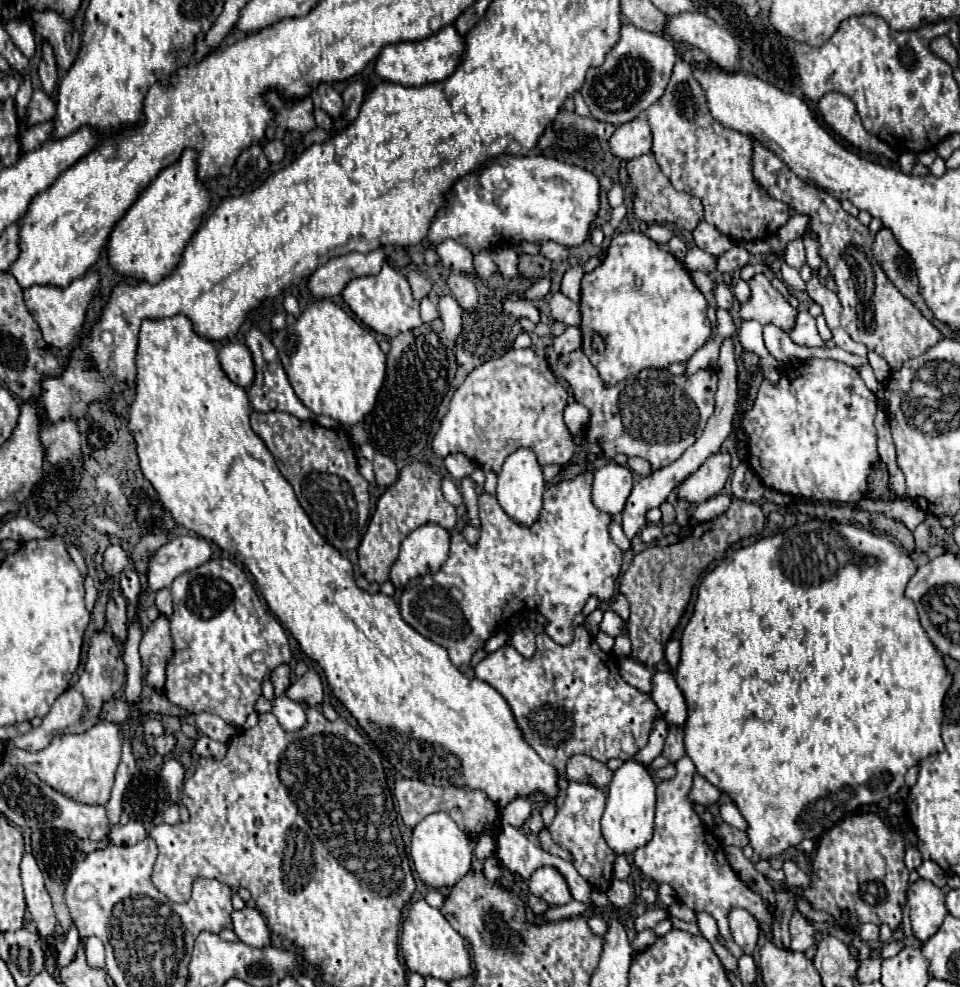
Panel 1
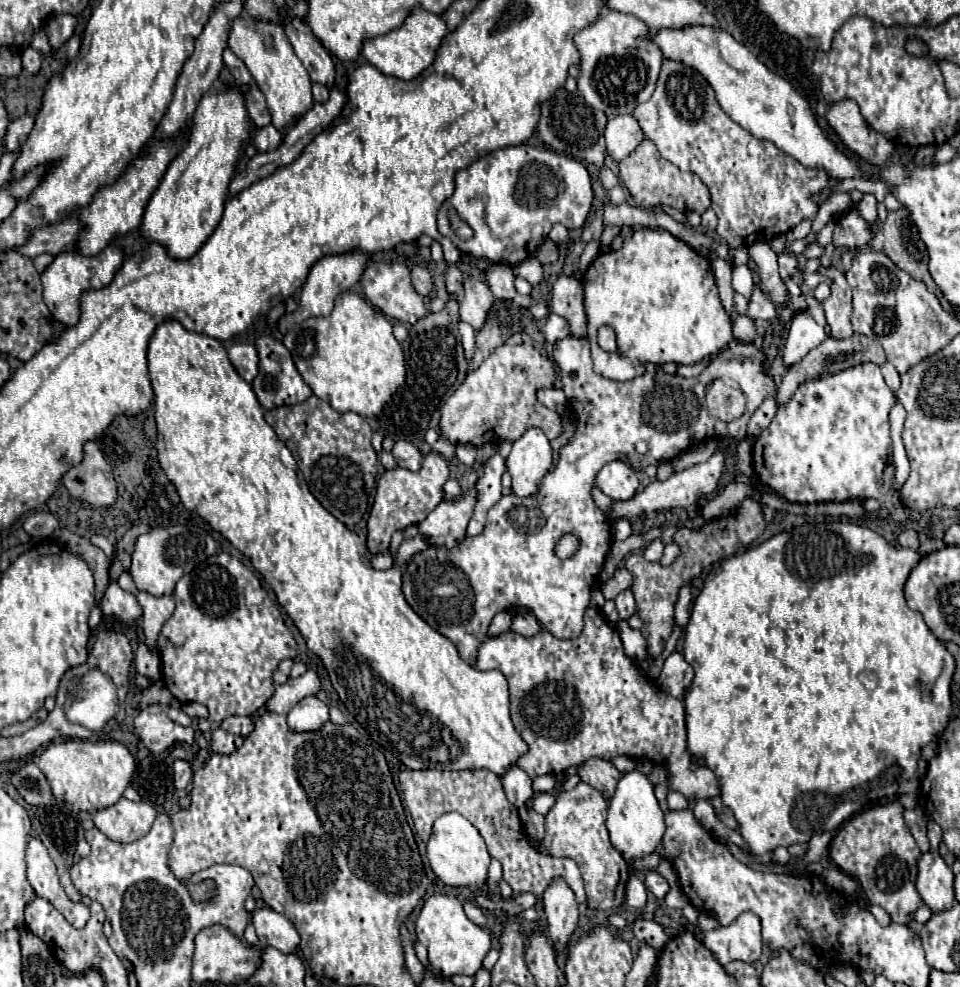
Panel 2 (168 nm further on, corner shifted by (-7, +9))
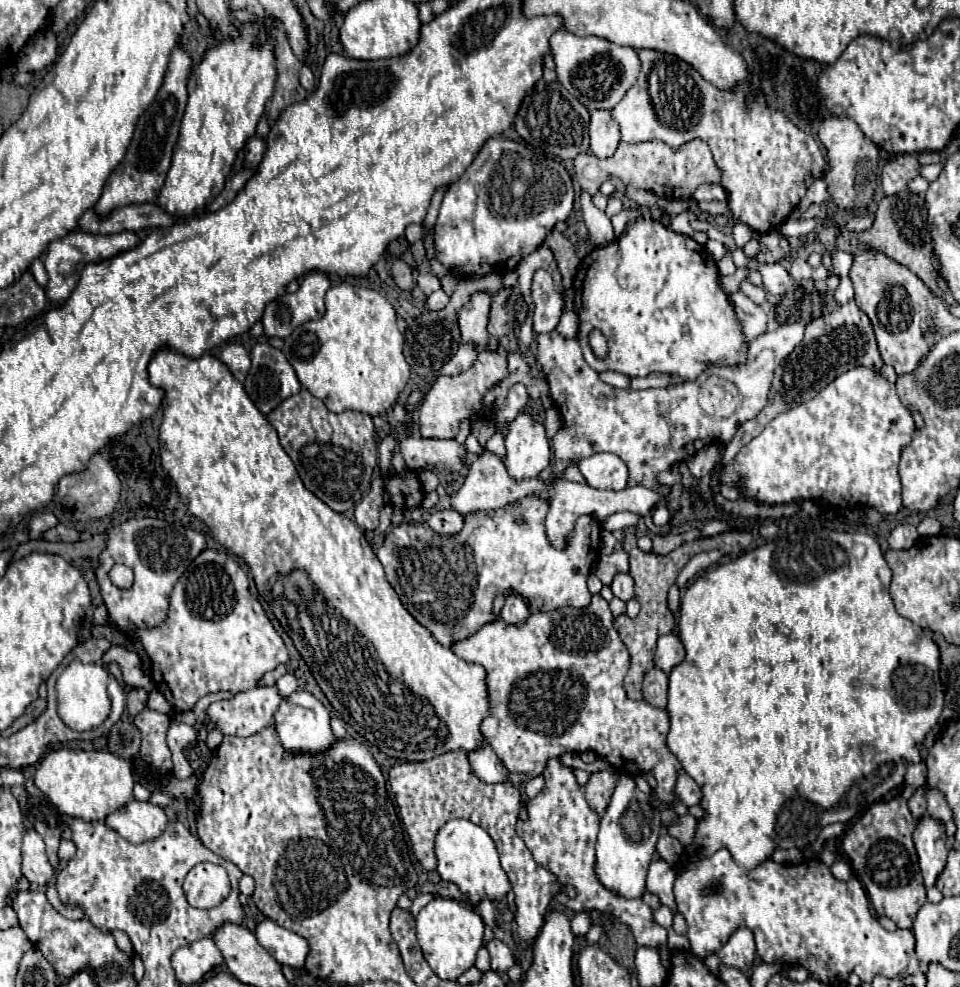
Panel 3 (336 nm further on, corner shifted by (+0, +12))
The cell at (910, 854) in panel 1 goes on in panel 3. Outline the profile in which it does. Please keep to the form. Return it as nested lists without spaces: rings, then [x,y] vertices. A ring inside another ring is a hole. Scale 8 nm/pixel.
[[[917,788],[915,794],[909,798],[909,810],[915,818],[915,822],[925,814],[927,808],[926,792],[923,788]]]

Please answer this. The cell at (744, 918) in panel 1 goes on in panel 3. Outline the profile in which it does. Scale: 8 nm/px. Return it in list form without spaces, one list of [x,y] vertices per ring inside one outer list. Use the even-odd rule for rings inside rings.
[[[737,928],[729,940],[723,944],[723,948],[717,952],[719,960],[725,966],[747,970],[755,960],[755,940],[753,932],[749,928]]]

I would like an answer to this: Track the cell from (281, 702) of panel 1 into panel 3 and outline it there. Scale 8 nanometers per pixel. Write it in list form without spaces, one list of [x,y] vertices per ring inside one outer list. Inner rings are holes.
[[[297,690],[289,698],[285,698],[275,712],[275,728],[279,734],[281,744],[291,752],[323,752],[333,744],[335,736],[329,726],[329,710],[309,692]]]

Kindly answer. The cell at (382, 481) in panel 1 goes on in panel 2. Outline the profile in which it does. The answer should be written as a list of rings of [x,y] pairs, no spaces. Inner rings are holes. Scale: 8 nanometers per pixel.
[[[396,441],[394,449],[392,449],[394,457],[396,457],[396,463],[404,469],[410,469],[410,471],[418,471],[422,467],[422,459],[424,455],[420,453],[420,449],[408,441]]]

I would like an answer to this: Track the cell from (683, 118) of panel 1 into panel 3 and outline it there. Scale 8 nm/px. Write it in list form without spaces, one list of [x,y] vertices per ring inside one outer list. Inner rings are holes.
[[[639,50],[641,58],[641,72],[637,84],[625,94],[625,98],[611,110],[613,118],[621,126],[621,140],[627,144],[637,142],[665,142],[673,150],[679,150],[683,144],[699,138],[707,142],[713,152],[713,160],[721,170],[721,186],[727,194],[727,214],[713,216],[717,226],[733,228],[735,224],[745,224],[753,232],[767,234],[777,230],[791,212],[803,200],[809,184],[823,176],[825,172],[825,156],[819,150],[813,136],[801,132],[783,112],[771,110],[763,104],[751,102],[749,106],[743,104],[743,86],[737,86],[733,92],[723,92],[713,88],[709,82],[701,78],[695,68],[687,68],[687,62],[679,60],[677,56],[663,54],[657,50]],[[653,84],[659,88],[659,100],[653,100],[651,90]]]

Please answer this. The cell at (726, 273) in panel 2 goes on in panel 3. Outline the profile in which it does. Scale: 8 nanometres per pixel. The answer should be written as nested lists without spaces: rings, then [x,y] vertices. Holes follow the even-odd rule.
[[[737,268],[737,272],[733,274],[733,276],[719,276],[719,284],[721,284],[721,288],[727,292],[727,294],[733,294],[737,288],[739,288],[739,282],[741,282],[741,278],[745,278],[747,276],[747,268]]]

